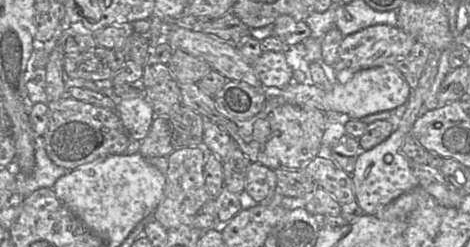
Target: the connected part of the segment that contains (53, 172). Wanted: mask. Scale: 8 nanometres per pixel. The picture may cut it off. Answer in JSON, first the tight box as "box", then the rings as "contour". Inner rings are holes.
{"box":[23,137,68,196],"contour":[[[36,137],[35,152],[37,169],[34,169],[34,174],[30,177],[34,179],[26,181],[23,186],[23,196],[27,196],[37,189],[48,187],[52,188],[57,179],[63,176],[68,170],[55,165],[47,156],[44,147],[44,138]]]}

